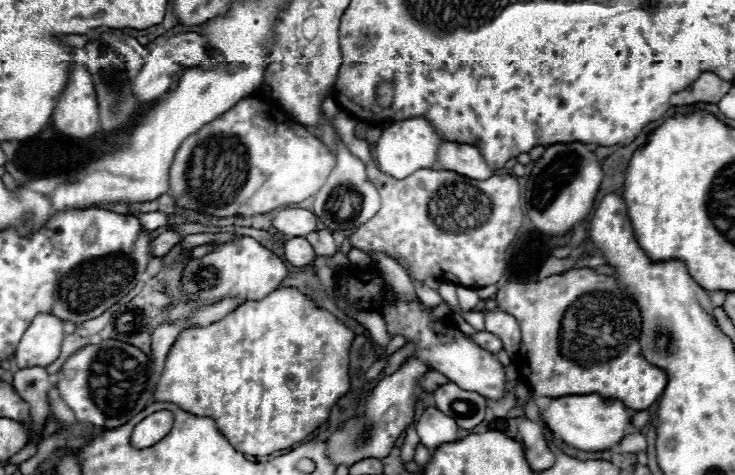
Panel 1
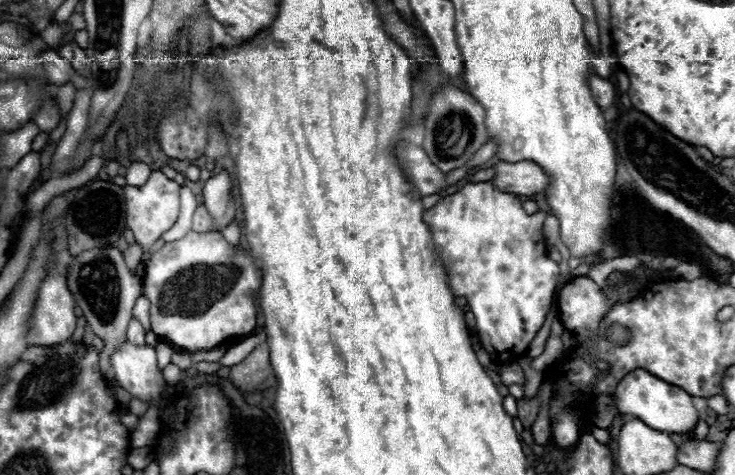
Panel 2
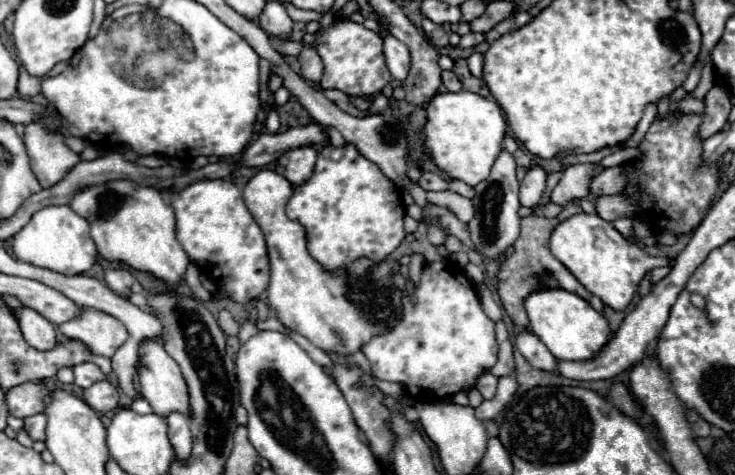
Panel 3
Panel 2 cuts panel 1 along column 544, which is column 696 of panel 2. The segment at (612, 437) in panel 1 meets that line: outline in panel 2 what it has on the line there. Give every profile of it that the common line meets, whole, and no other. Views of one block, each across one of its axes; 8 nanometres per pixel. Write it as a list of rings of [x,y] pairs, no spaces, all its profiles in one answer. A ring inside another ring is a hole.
[[[642,368],[624,376],[624,380],[618,384],[614,392],[614,398],[616,398],[618,412],[632,414],[640,418],[644,424],[648,424],[650,428],[666,434],[688,434],[698,424],[698,410],[694,408],[692,396],[686,390],[664,382]]]

